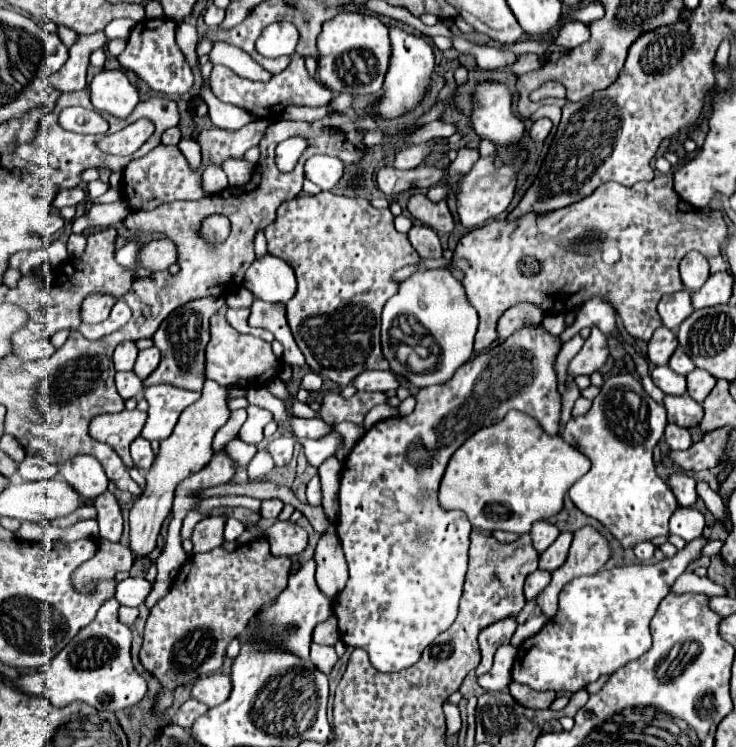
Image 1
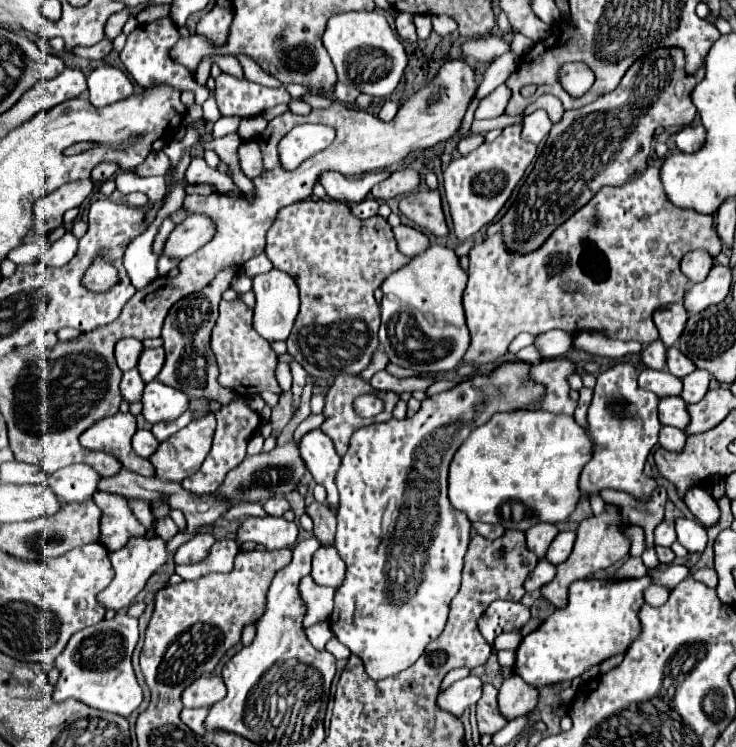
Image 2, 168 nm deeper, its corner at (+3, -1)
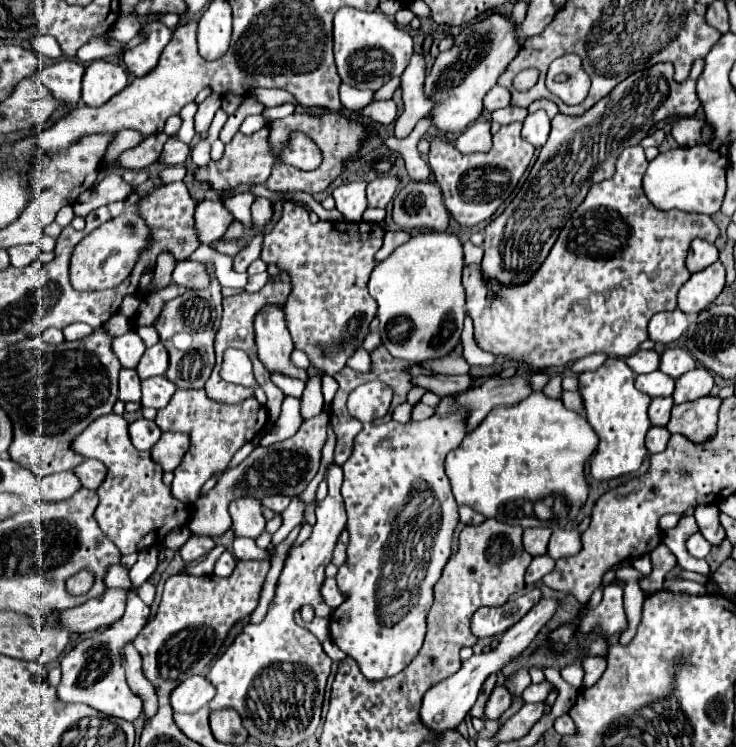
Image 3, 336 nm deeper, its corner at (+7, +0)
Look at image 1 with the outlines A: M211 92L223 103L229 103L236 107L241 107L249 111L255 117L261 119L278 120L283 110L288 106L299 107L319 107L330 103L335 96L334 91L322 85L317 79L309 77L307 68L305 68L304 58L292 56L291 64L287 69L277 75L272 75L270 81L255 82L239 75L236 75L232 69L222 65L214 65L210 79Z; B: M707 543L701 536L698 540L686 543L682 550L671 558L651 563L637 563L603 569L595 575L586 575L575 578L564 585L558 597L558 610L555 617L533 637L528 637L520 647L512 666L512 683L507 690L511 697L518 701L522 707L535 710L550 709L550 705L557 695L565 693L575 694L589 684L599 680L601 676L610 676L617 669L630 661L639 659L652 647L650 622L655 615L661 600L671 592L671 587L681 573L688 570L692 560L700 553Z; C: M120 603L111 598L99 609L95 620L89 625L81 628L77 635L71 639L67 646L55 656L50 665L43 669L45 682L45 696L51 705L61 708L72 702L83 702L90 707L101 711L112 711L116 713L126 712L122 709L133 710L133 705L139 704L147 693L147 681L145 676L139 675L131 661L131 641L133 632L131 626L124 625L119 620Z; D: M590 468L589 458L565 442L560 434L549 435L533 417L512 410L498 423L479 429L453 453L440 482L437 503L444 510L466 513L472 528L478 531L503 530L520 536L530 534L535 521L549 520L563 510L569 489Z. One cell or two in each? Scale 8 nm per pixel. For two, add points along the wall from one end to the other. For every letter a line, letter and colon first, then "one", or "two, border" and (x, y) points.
A: one
B: two, border (512, 681), (526, 684), (536, 691), (549, 690), (556, 695)
C: one
D: one

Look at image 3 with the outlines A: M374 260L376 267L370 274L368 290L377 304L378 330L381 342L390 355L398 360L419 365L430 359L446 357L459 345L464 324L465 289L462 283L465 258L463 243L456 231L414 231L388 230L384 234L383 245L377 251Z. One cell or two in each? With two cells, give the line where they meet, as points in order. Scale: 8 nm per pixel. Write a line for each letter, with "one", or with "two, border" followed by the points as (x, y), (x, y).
A: two, border (412, 233), (407, 240), (381, 261), (377, 262)

